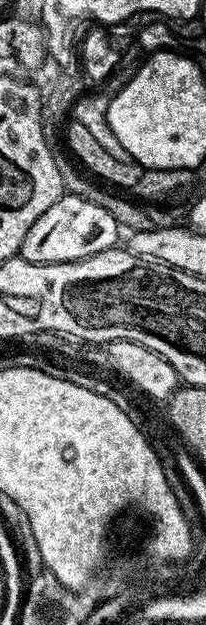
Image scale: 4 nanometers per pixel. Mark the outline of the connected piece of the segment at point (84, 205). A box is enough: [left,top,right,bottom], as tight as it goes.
[21,195,120,265]

